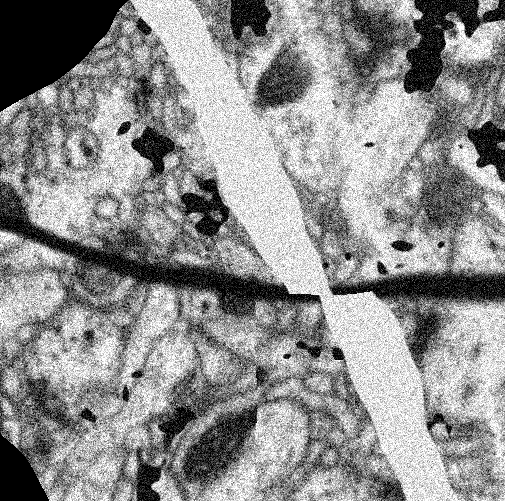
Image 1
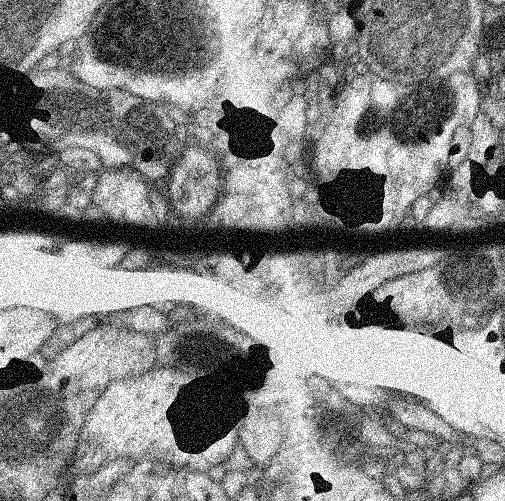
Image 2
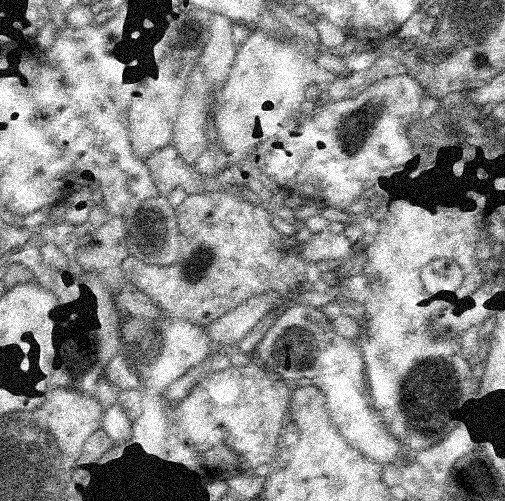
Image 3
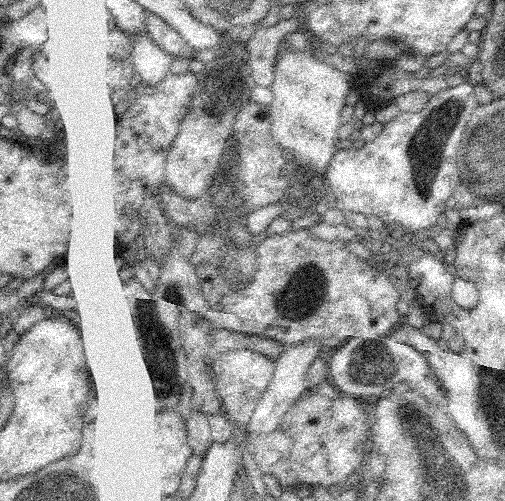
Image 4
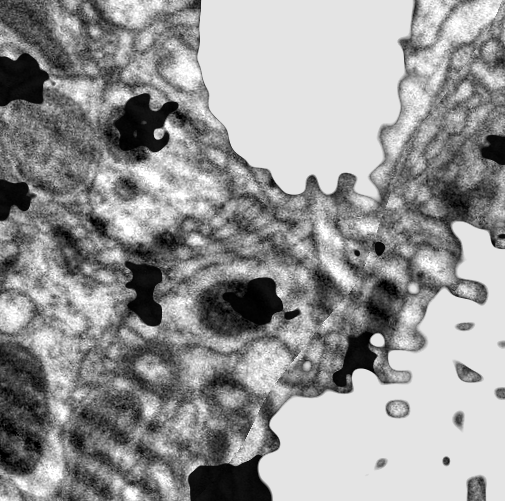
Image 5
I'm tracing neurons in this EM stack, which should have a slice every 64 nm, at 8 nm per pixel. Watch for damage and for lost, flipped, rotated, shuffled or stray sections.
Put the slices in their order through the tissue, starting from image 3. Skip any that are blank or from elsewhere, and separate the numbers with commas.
3, 1, 4, 2, 5

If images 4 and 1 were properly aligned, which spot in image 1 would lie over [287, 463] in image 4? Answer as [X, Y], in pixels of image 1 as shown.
[74, 392]

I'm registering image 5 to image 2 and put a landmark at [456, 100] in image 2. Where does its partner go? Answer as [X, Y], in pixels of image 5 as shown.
[115, 101]

